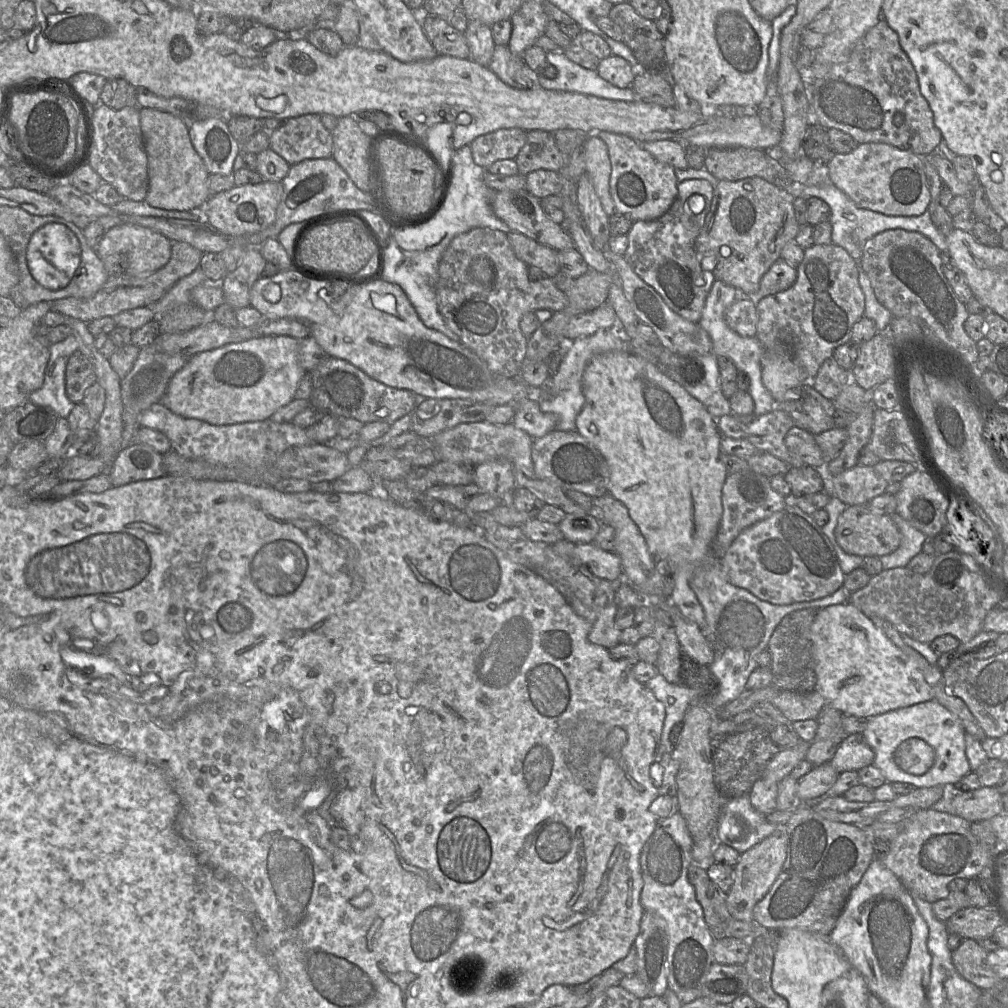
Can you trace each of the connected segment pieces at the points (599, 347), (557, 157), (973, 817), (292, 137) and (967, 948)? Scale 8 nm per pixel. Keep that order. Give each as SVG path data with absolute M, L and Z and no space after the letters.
M617 322L611 328L601 328L590 336L573 340L572 346L564 355L556 374L549 376L540 388L543 392L543 396L539 400L541 411L555 413L559 416L556 430L575 431L577 428L576 418L585 403L582 392L582 374L589 360L599 353L623 351L623 348L626 347L624 341L627 339L630 338L626 335L622 325Z
M532 130L527 132L526 142L515 161L519 174L526 176L538 169L560 172L568 159L558 149L551 132Z
M995 787L949 791L932 809L959 816L969 823L987 821L1003 812L1003 795Z
M305 114L290 118L277 130L270 132L269 148L290 165L306 159L332 157L332 132L325 128L321 115Z
M972 938L963 939L961 945L952 951L952 962L957 972L981 990L991 988L1003 980L987 964L988 953Z

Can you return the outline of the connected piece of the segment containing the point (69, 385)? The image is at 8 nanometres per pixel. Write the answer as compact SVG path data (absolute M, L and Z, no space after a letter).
M78 349L69 358L66 366L66 394L76 403L81 403L86 390L97 380L92 363Z

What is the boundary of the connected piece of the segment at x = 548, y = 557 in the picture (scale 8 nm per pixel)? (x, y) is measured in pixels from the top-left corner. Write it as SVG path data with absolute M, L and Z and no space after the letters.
M463 510L481 530L484 537L500 549L512 562L522 565L551 584L573 611L591 624L588 639L591 643L611 649L621 643L622 631L615 626L616 583L594 576L586 566L574 566L555 554L552 545L527 538L519 527L507 527L495 521L490 512Z

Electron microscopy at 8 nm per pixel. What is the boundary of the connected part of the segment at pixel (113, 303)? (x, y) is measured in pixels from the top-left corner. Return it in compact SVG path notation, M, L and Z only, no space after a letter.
M172 241L172 255L169 262L153 274L140 278L129 275L109 276L101 289L91 298L67 297L53 301L52 309L64 316L80 319L86 323L102 317L115 317L117 314L157 302L180 279L194 272L203 257L203 252L183 241Z

